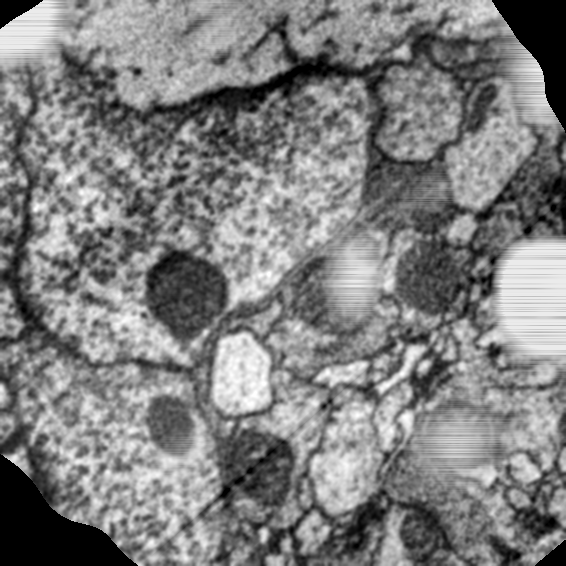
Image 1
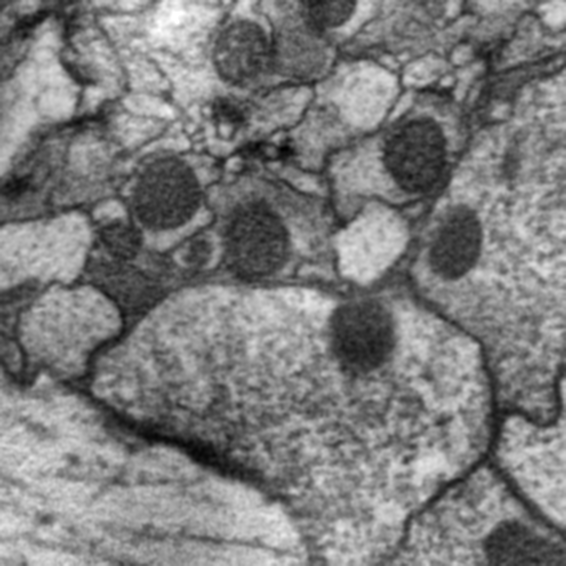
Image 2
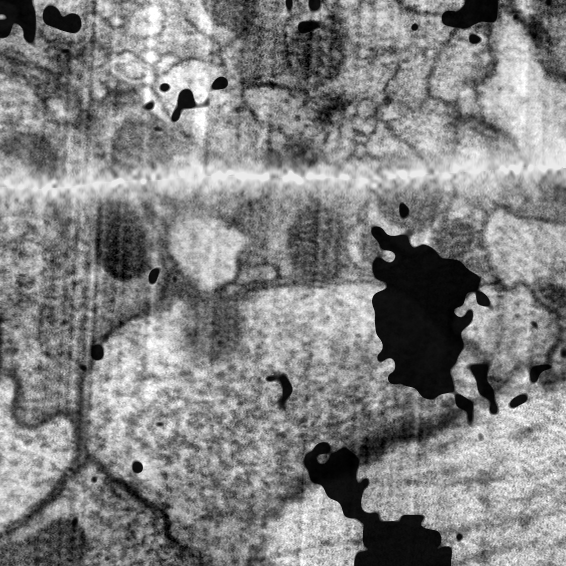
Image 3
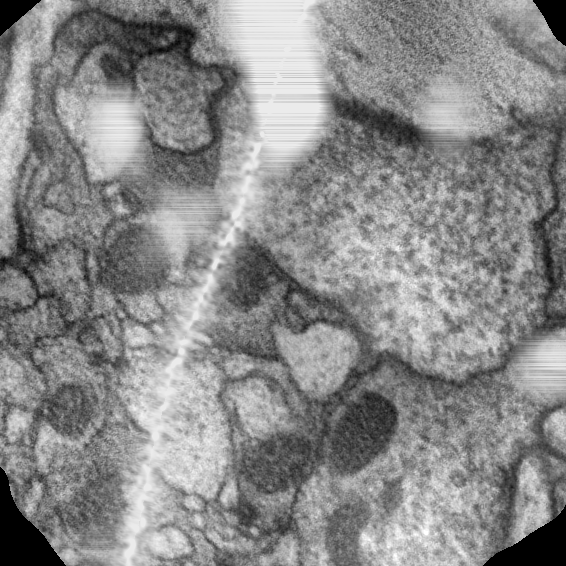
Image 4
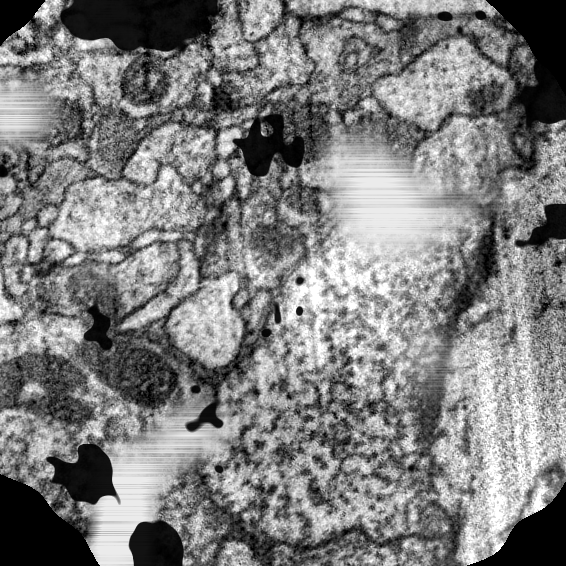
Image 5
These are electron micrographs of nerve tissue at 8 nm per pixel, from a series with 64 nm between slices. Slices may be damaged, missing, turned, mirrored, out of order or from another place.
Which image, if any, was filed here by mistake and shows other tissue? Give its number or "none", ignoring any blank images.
none

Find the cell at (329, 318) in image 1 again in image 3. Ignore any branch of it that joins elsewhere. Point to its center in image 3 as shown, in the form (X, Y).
(303, 229)

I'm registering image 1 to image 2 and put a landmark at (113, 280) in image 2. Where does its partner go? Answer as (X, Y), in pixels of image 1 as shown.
(414, 177)

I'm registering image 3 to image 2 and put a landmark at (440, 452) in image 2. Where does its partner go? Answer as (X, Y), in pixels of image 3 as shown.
(134, 452)

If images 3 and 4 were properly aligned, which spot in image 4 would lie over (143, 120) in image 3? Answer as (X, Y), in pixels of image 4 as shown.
(248, 481)

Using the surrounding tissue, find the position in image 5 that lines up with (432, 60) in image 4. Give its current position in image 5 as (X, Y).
(512, 407)

